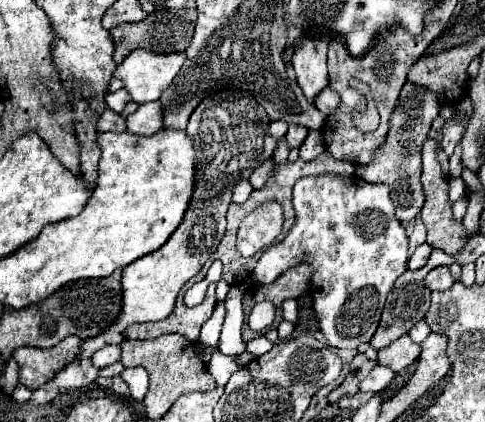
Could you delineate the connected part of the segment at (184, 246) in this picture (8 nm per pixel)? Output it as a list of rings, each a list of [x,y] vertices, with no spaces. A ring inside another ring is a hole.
[[[230,88],[222,90],[216,96],[208,96],[202,100],[188,122],[186,134],[192,138],[194,150],[196,150],[196,176],[194,176],[194,192],[190,206],[186,210],[186,216],[182,218],[180,228],[174,230],[174,236],[158,248],[158,252],[152,252],[142,256],[124,268],[122,274],[122,314],[100,336],[94,336],[82,344],[82,350],[78,358],[62,368],[50,382],[46,382],[42,388],[33,391],[32,400],[40,401],[40,404],[50,402],[62,392],[76,390],[82,386],[88,386],[98,378],[98,368],[90,364],[90,356],[100,350],[106,344],[120,344],[124,340],[122,332],[126,326],[134,322],[156,322],[164,320],[172,310],[176,296],[180,288],[200,272],[204,262],[216,252],[224,230],[226,230],[226,210],[232,200],[234,186],[250,178],[250,174],[272,156],[278,140],[270,136],[268,132],[270,120],[266,116],[266,110],[262,104],[256,102],[256,98],[248,92]]]

